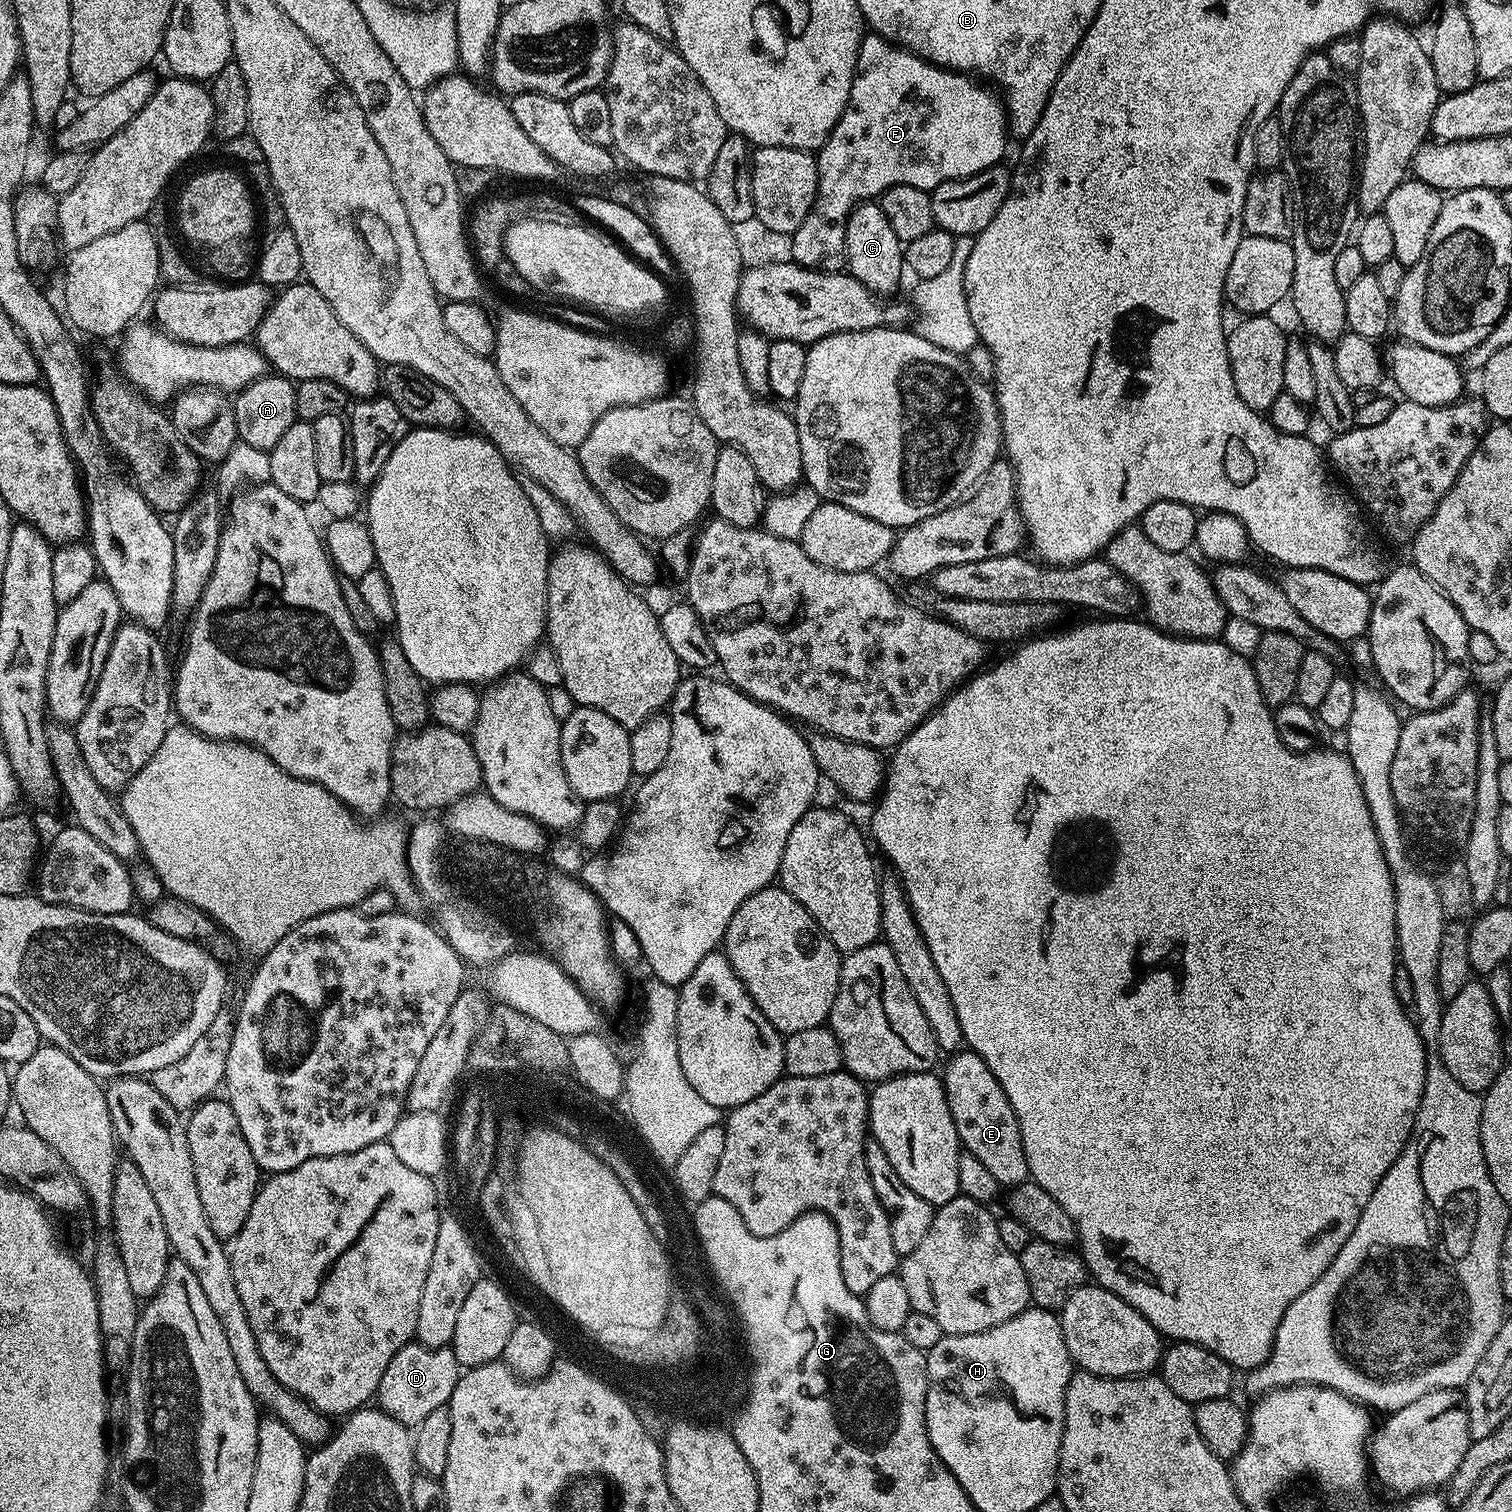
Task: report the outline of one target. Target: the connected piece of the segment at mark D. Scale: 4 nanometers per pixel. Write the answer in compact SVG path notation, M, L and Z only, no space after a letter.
M413 1342L402 1346L402 1350L390 1358L390 1366L386 1366L386 1374L382 1374L374 1400L380 1411L390 1414L398 1422L419 1426L431 1412L447 1405L461 1375L460 1363L451 1347L427 1348L425 1344Z

